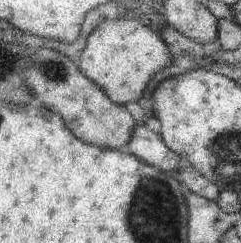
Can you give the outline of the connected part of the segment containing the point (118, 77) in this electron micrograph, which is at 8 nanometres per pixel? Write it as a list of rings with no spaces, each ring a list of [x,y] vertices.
[[[137,17],[123,19],[104,20],[96,26],[88,38],[86,49],[82,52],[80,69],[93,82],[96,82],[118,105],[129,104],[130,102],[139,102],[145,88],[149,86],[149,80],[153,78],[161,69],[169,66],[173,62],[172,53],[162,36],[156,29],[142,23]]]

